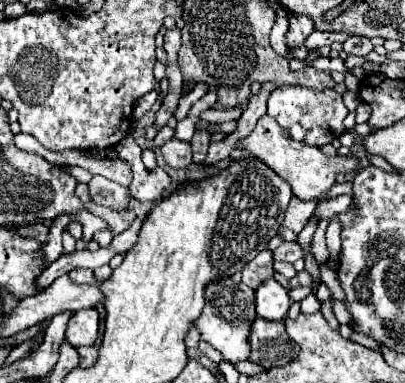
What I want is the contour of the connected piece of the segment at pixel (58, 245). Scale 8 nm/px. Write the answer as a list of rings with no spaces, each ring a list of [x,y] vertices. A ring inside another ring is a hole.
[[[67,214],[56,217],[49,230],[49,240],[43,244],[42,252],[49,263],[54,262],[63,254],[62,233],[65,226],[72,221]]]

